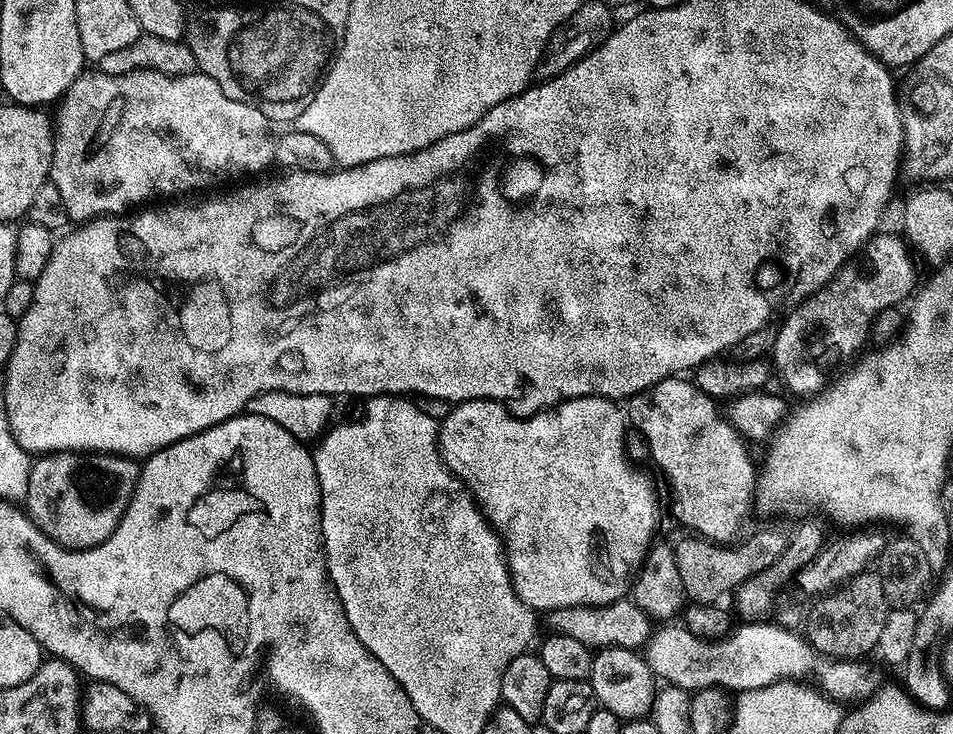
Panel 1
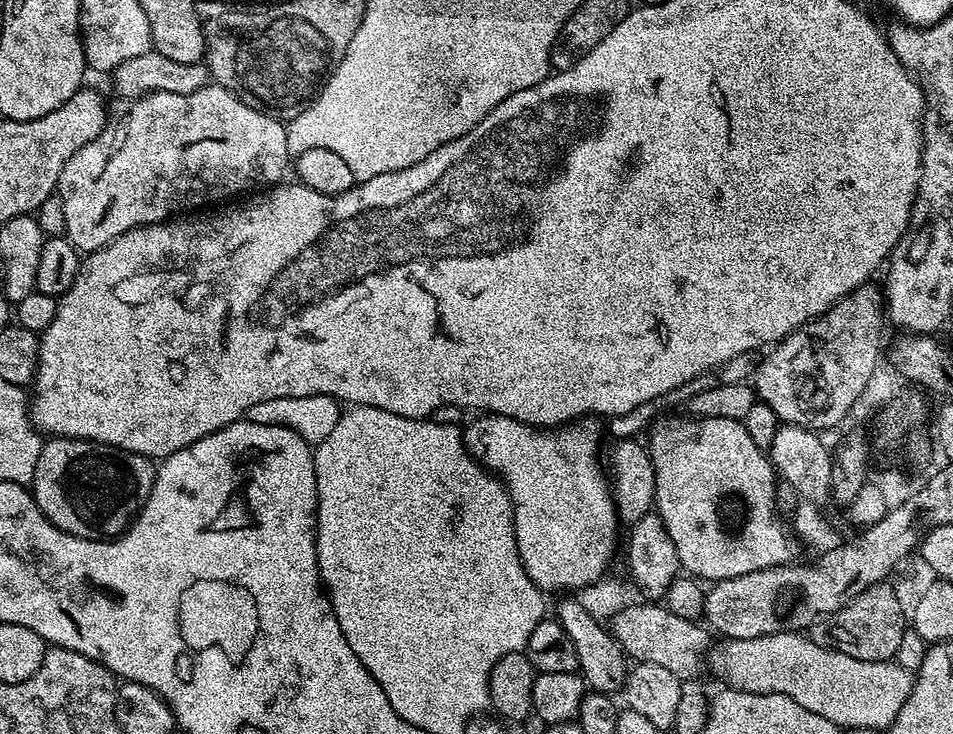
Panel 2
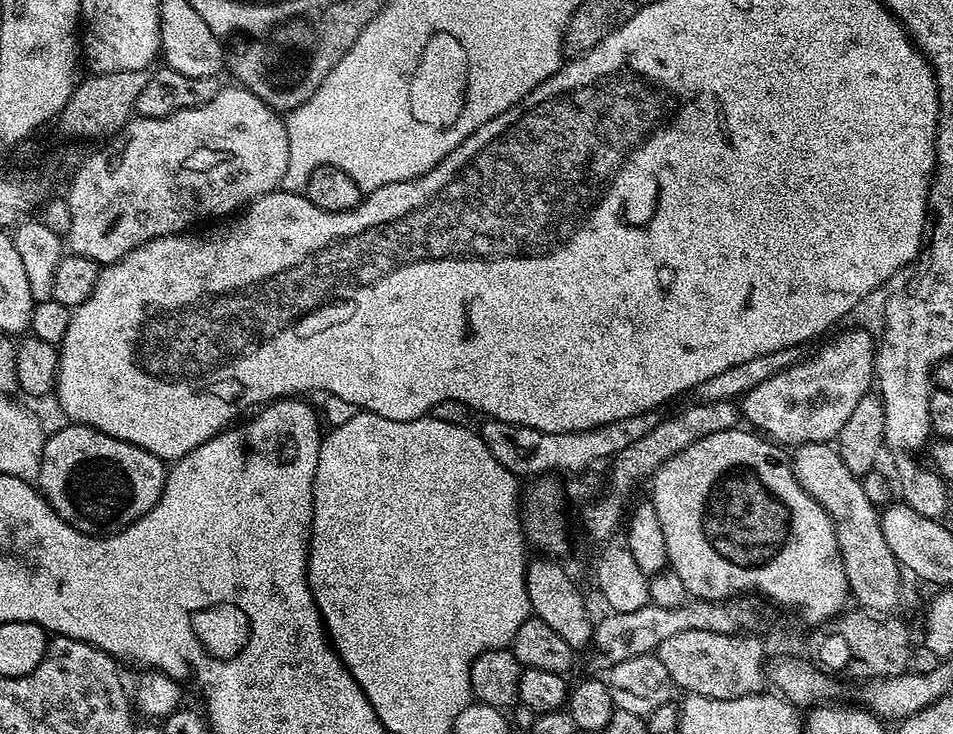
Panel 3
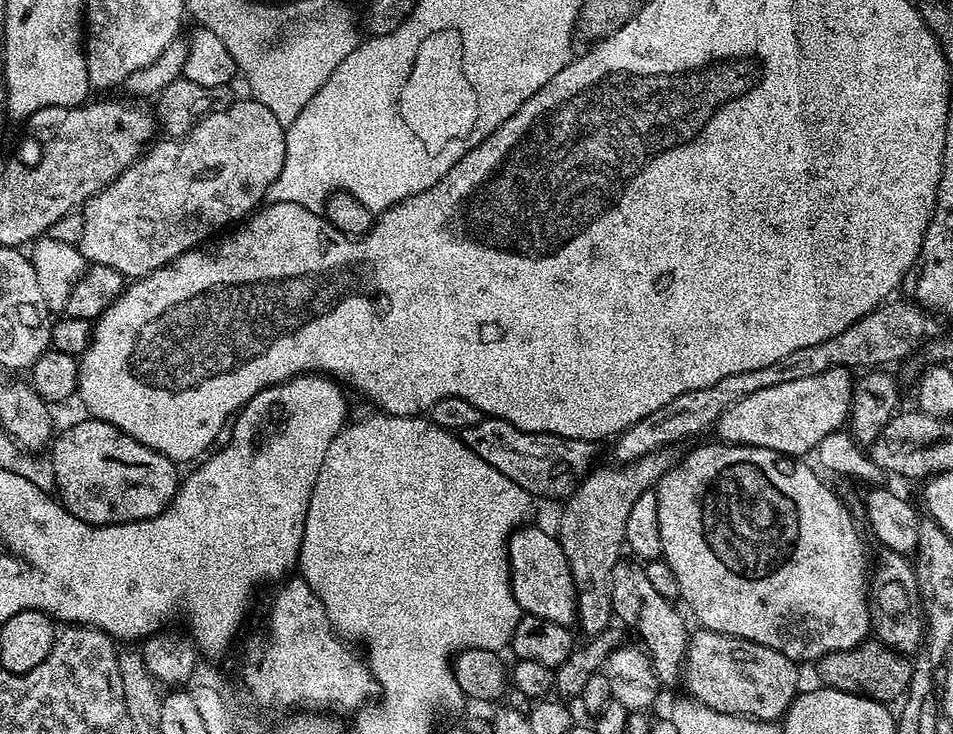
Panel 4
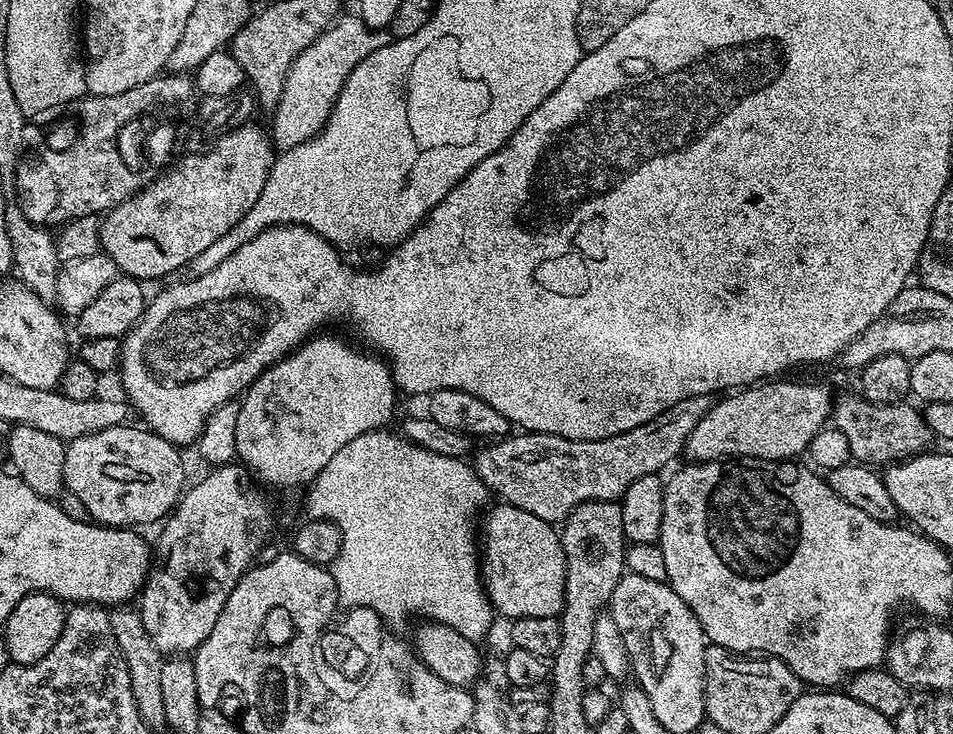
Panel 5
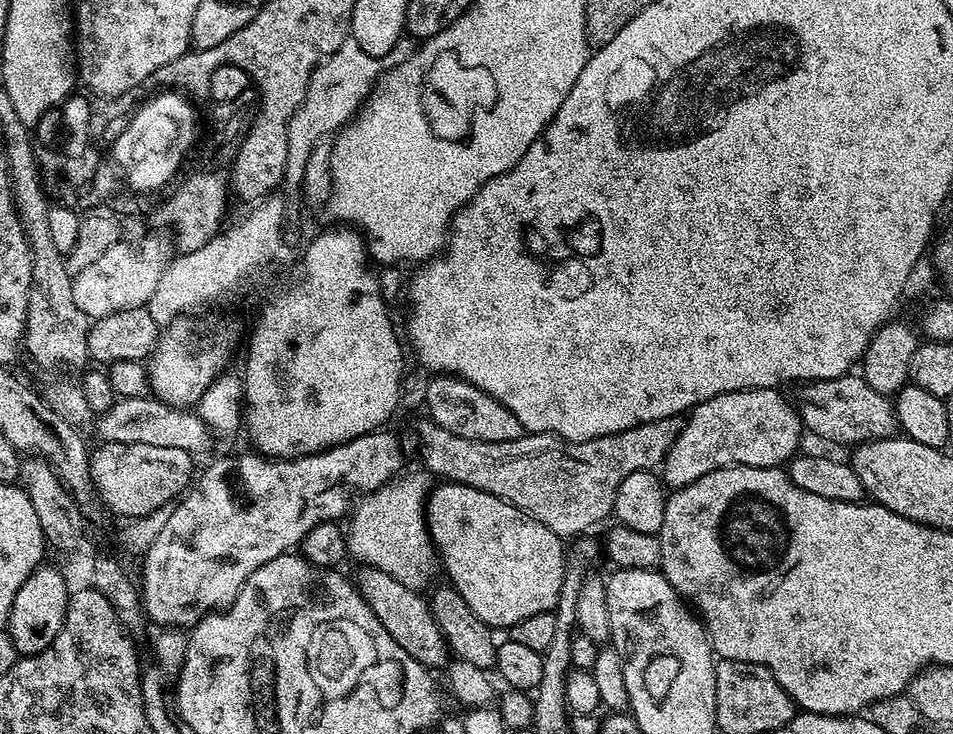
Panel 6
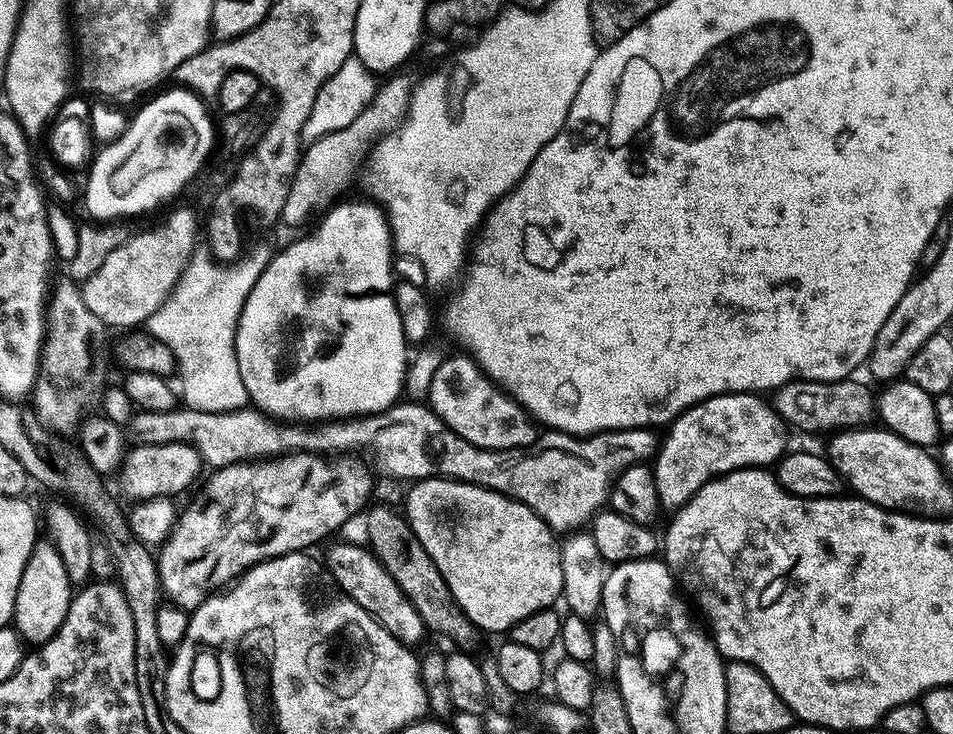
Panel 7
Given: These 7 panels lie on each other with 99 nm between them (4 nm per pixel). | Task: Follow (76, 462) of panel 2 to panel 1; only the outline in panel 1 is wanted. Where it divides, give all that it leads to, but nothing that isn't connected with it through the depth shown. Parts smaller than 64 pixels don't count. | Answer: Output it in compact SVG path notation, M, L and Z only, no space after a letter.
M49 452L41 455L35 461L30 470L30 482L28 483L28 492L23 498L26 505L26 511L32 521L38 526L38 530L42 530L42 534L46 534L52 540L53 545L62 548L93 548L102 542L106 542L106 538L110 538L110 534L114 534L114 530L118 526L118 522L126 514L126 510L130 506L132 496L136 492L138 480L140 478L141 465L137 463L131 456L110 456L106 452Z

